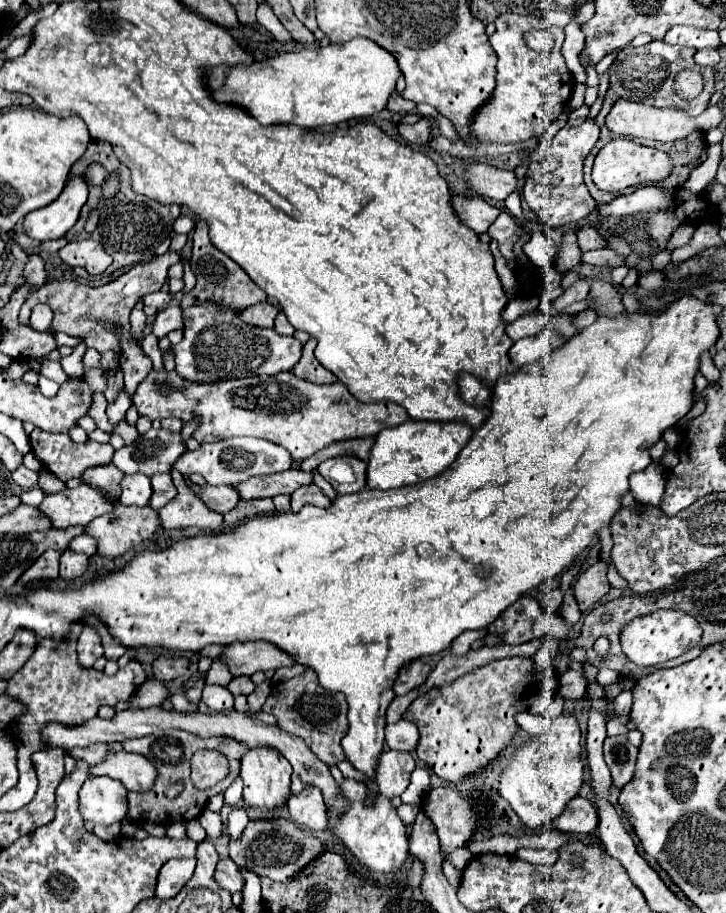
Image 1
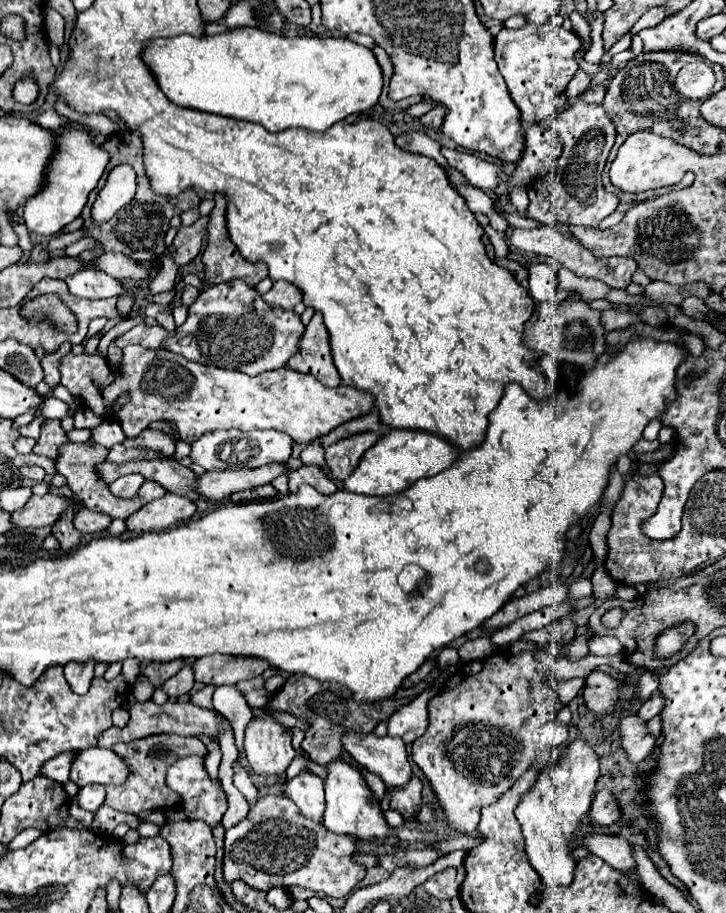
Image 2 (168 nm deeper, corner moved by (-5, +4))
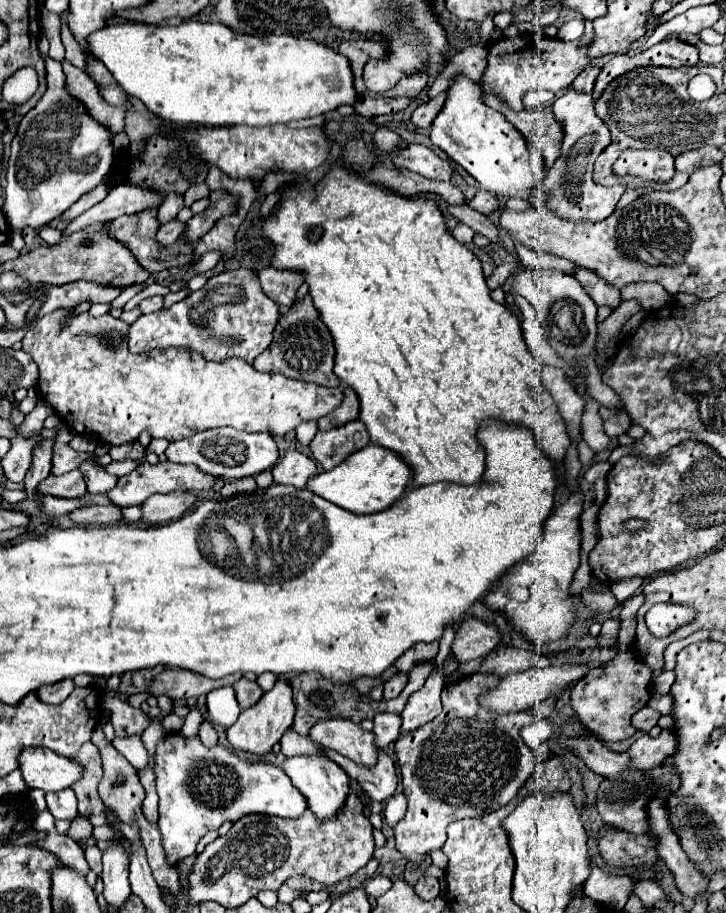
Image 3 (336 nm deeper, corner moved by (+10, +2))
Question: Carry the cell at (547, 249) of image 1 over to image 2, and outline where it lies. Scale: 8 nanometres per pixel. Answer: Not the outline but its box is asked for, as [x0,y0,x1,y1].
[529,262,559,302]

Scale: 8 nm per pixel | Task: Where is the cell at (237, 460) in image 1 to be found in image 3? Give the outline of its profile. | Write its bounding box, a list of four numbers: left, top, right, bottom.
[166,426,278,480]

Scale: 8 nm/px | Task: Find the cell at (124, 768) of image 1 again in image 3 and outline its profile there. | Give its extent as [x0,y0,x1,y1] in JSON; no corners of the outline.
[18,746,82,792]

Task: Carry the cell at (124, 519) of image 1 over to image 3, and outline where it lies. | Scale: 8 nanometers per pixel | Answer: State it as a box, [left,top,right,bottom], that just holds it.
[142,490,196,526]

